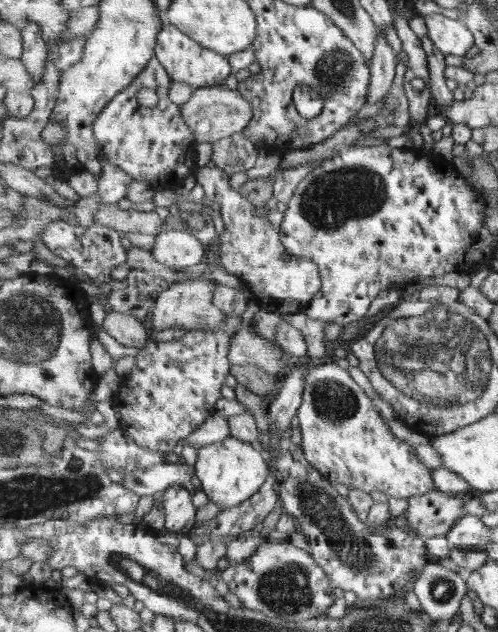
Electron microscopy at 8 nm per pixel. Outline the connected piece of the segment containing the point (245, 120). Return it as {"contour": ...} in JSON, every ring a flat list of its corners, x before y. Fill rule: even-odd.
{"contour":[[224,86,195,89,190,100,182,105,182,113,188,127,194,131,197,143,212,142,244,132,255,118,253,105,238,89,228,90]]}

